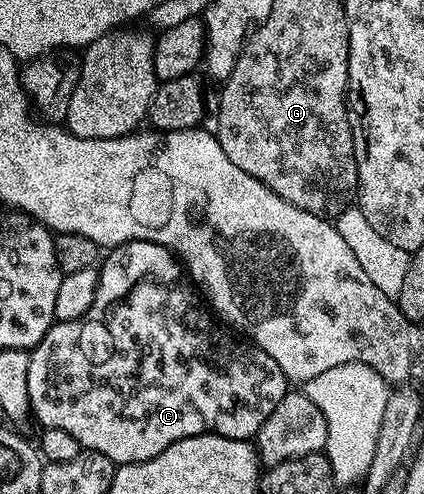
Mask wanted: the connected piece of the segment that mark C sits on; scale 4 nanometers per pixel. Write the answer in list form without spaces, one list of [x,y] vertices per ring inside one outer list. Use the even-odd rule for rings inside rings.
[[[133,239],[130,243],[114,247],[104,256],[100,264],[97,296],[91,309],[87,309],[87,313],[83,313],[77,319],[62,323],[54,322],[48,333],[39,340],[36,347],[32,348],[29,356],[29,405],[32,418],[38,419],[42,428],[54,427],[71,433],[71,437],[75,437],[75,441],[79,441],[84,450],[103,453],[103,457],[107,457],[114,465],[142,463],[163,453],[163,449],[167,449],[175,441],[183,441],[187,437],[196,435],[212,433],[228,439],[252,440],[285,396],[287,380],[283,369],[275,365],[275,357],[267,357],[267,353],[263,353],[263,349],[259,349],[252,341],[246,341],[232,330],[229,332],[224,329],[229,330],[218,322],[214,312],[203,302],[198,288],[189,278],[177,256],[163,244]]]

